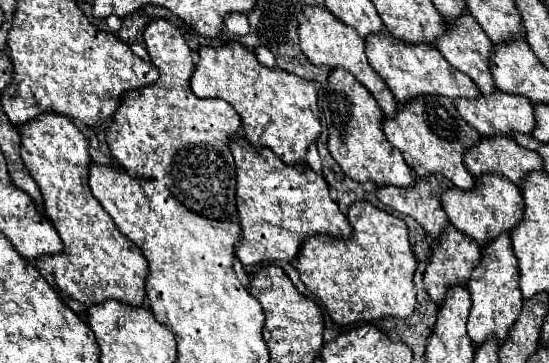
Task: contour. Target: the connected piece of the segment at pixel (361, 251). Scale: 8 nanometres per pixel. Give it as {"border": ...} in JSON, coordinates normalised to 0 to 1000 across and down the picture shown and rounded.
{"border":[[[647,556],[636,573],[636,612],[643,623],[643,645],[636,661],[607,661],[596,650],[559,656],[545,705],[541,705],[541,749],[559,788],[559,799],[588,832],[599,854],[603,876],[617,898],[636,898],[647,887],[676,887],[690,876],[741,876],[756,860],[756,793],[752,755],[760,744],[760,716],[752,705],[745,672],[741,617],[701,579],[683,573],[672,556]]]}

